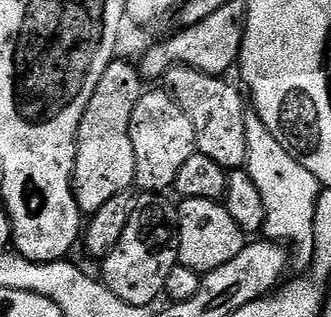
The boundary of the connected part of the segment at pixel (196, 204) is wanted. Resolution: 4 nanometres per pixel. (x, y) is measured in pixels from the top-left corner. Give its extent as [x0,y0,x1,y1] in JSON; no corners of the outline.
[175,199,247,273]

